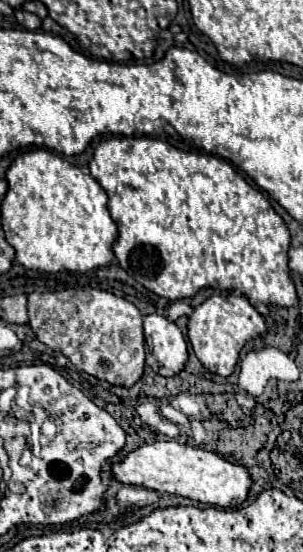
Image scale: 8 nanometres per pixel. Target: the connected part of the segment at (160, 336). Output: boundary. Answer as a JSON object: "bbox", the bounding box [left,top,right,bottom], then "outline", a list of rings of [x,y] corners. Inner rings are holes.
{"bbox":[143,314,187,378],"outline":[[[149,314],[143,328],[147,364],[165,378],[179,374],[187,362],[187,342],[175,322],[161,314]]]}

